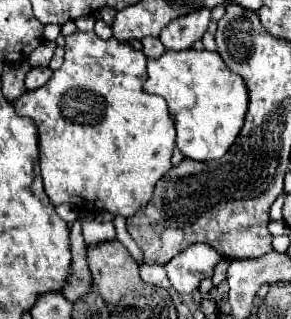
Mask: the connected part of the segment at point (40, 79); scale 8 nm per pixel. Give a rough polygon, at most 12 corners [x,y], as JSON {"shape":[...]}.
{"shape":[[31,68],[25,88],[37,90],[51,78],[49,68]]}

